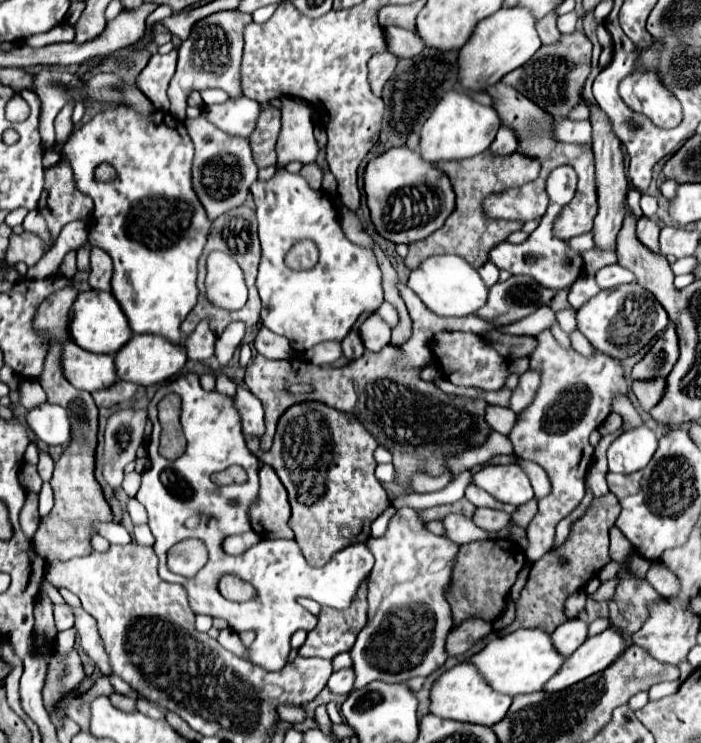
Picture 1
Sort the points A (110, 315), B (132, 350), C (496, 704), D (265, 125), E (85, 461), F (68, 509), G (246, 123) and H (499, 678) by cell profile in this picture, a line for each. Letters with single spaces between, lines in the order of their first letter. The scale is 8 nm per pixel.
A
B
C
D
E F
G
H

